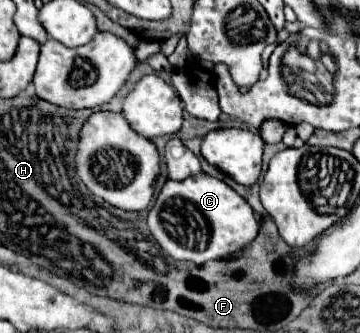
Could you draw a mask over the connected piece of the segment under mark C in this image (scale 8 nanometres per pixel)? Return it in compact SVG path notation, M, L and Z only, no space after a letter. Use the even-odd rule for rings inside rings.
M203 172L181 182L167 180L149 212L147 224L153 238L171 258L191 260L195 264L235 256L259 232L253 208L223 180Z

